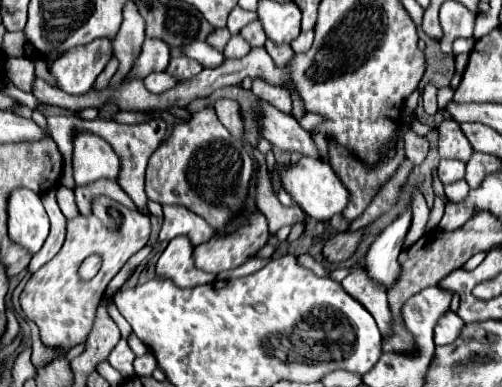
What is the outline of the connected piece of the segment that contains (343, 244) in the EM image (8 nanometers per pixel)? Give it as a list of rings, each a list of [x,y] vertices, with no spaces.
[[[348,231],[346,233],[338,233],[338,235],[334,235],[334,237],[324,241],[322,253],[332,263],[346,261],[356,251],[356,247],[360,243],[360,237],[362,237],[362,231],[356,231],[356,233],[348,233]]]

